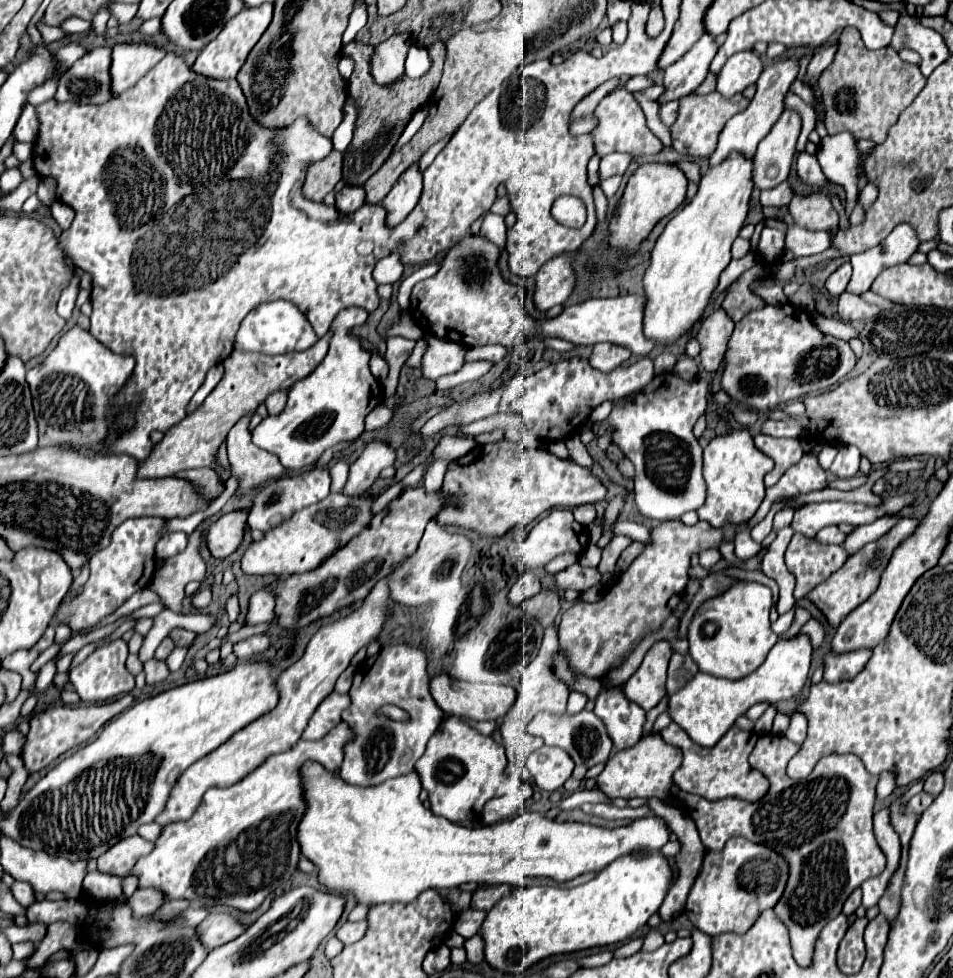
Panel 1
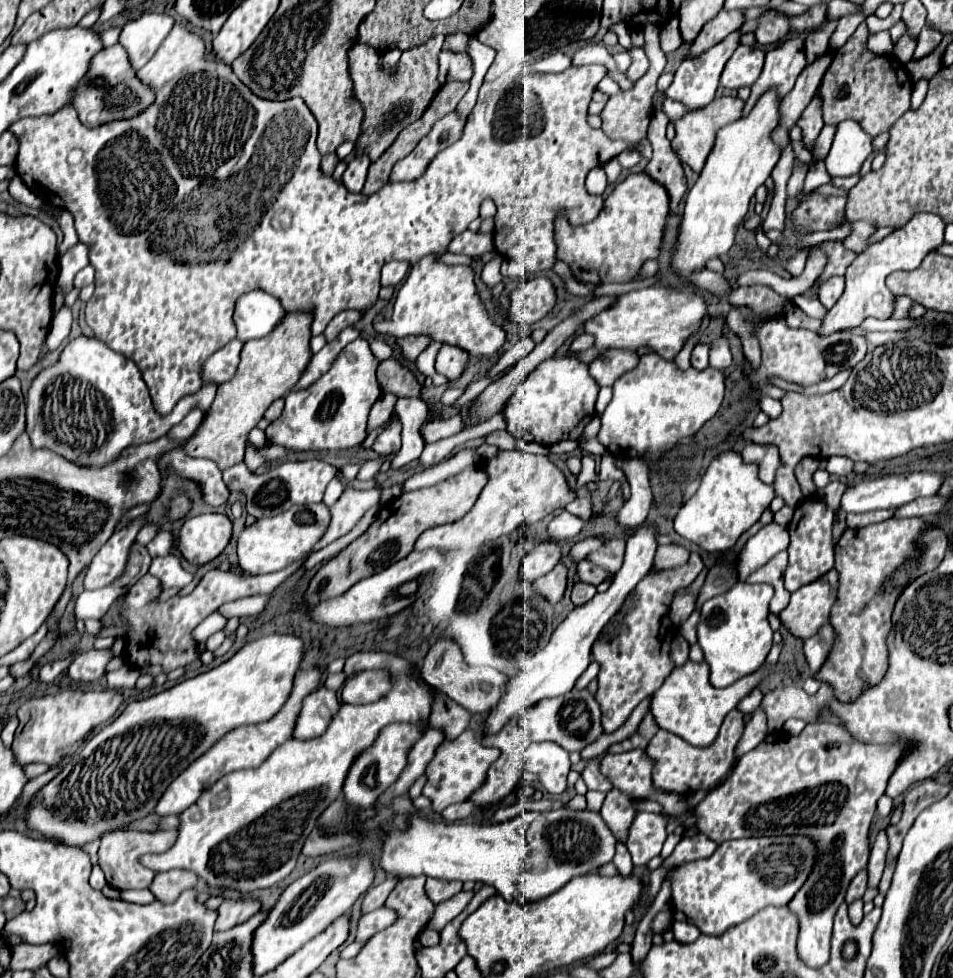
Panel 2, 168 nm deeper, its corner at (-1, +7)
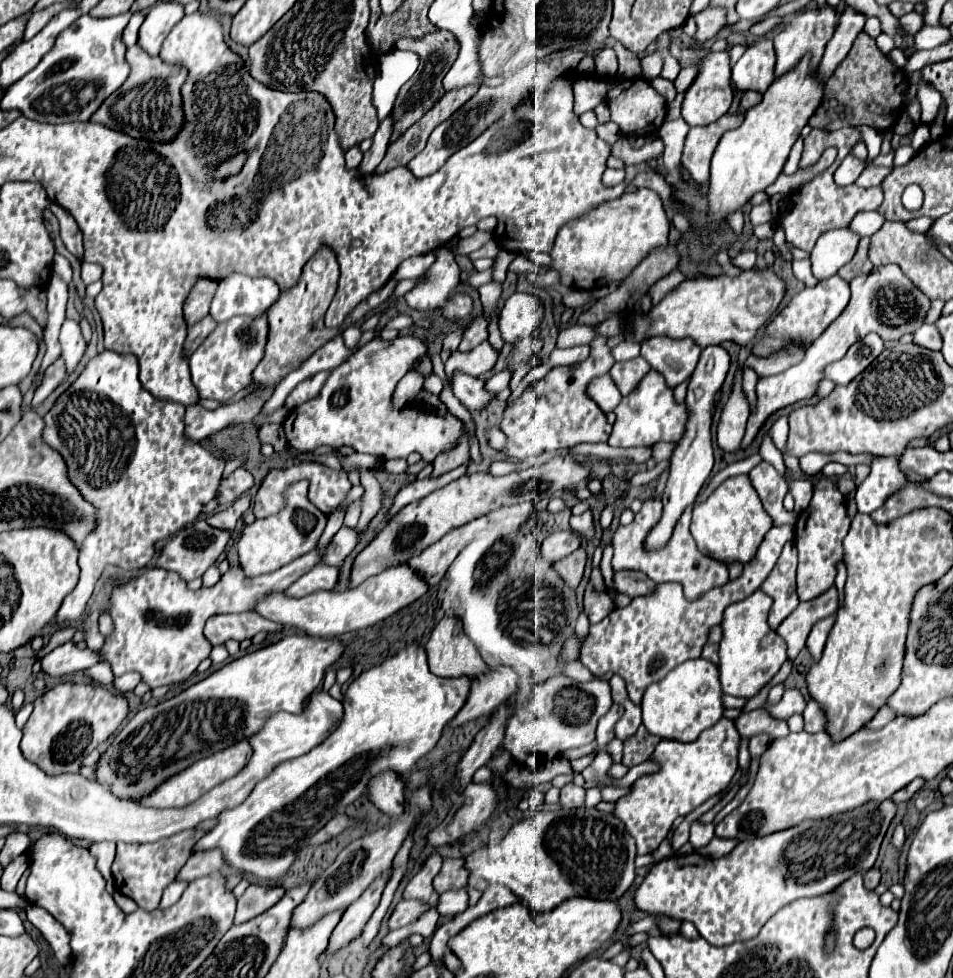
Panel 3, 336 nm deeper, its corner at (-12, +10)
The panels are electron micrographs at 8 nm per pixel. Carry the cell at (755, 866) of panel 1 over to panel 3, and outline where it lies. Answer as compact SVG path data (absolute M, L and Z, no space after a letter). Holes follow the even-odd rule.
M885 799L881 803L869 801L837 817L817 819L817 821L807 819L795 827L777 831L763 839L741 841L733 849L733 853L729 853L729 857L725 855L721 859L711 859L699 853L689 853L689 855L675 855L675 857L663 859L655 863L655 867L645 877L643 885L639 885L639 889L635 891L635 897L633 897L635 909L647 915L665 915L677 921L689 921L699 931L699 937L703 937L707 943L715 947L753 939L761 931L761 927L781 907L789 905L791 901L829 893L837 885L853 877L855 873L869 871L877 861L879 847L883 843L883 837L895 813L897 813L897 805L891 799Z

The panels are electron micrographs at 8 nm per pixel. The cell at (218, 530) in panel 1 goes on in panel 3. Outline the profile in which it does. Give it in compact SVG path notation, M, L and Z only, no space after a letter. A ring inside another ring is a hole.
M203 519L193 521L191 525L183 527L181 531L177 531L161 549L161 555L155 563L155 567L165 569L165 571L173 571L177 573L183 581L191 581L203 575L205 569L209 569L217 557L225 551L225 545L229 541L229 531L221 531L221 529L213 529L209 527Z

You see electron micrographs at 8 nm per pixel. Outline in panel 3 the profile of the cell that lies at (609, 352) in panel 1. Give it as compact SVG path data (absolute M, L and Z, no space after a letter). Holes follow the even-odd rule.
M643 357L631 359L631 361L623 361L623 363L615 363L609 371L609 375L613 377L617 389L621 391L621 395L629 395L631 391L635 391L635 387L639 385L639 381L649 373L649 363L645 363Z

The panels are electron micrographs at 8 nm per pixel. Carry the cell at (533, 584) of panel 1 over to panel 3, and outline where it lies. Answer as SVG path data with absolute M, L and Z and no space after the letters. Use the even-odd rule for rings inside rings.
M557 531L551 533L541 547L541 553L545 559L549 559L551 563L567 557L569 553L573 553L575 549L579 549L581 545L581 537L575 531Z

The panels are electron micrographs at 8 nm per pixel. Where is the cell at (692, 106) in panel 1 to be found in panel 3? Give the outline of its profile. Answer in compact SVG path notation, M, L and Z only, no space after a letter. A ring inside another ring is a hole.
M723 115L717 123L705 125L705 127L691 127L681 163L689 171L689 175L695 179L695 183L707 183L709 181L709 163L713 157L713 151L721 139L721 135L729 129L737 129L743 117L735 115Z

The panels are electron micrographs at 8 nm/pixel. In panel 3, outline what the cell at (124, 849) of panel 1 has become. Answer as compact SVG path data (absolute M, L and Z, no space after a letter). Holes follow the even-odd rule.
M189 829L181 831L169 839L161 839L157 843L145 843L145 845L133 845L133 843L117 843L117 853L113 861L113 881L115 889L129 899L133 899L141 909L155 911L161 901L163 889L175 881L179 869L185 865L185 861L193 855L193 845L205 835L207 831L201 829Z

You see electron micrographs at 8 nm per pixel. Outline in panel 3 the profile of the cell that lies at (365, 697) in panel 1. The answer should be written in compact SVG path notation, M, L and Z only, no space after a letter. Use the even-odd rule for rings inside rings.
M389 771L381 775L381 779L373 779L369 783L369 797L375 803L375 807L385 813L387 817L399 817L405 809L405 797L403 797L403 781L397 773Z

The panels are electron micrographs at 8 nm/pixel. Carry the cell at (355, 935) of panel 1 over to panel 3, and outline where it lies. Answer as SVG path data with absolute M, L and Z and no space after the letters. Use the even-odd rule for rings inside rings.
M403 899L403 901L395 907L395 911L393 911L391 919L389 919L389 929L405 927L405 925L417 921L417 919L419 919L423 913L427 913L429 909L431 909L431 907L429 907L427 903L423 903L423 901L407 901L407 899Z

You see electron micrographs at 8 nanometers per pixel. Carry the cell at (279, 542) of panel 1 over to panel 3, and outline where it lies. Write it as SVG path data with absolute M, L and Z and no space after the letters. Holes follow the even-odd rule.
M305 481L293 483L285 493L285 505L277 515L255 519L251 525L247 525L241 533L241 539L237 543L239 563L247 577L257 577L265 573L273 573L285 563L291 563L293 559L309 553L315 549L317 539L321 537L321 531L325 529L327 517L313 507L313 503L307 499L307 487Z

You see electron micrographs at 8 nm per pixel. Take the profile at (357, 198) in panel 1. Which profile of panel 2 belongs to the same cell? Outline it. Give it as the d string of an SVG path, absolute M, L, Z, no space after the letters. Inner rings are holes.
M356 156L348 164L348 168L346 168L344 176L342 176L342 184L346 186L346 190L350 190L352 194L360 194L362 192L368 166L370 166L370 160L366 156Z

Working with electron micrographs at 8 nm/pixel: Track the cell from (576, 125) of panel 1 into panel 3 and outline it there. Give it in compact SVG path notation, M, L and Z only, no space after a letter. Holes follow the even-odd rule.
M609 121L609 123L603 123L603 125L597 125L597 135L603 139L603 141L607 141L607 143L611 143L611 147L615 145L615 141L621 137L621 131L619 131L619 127L613 123L613 121Z

